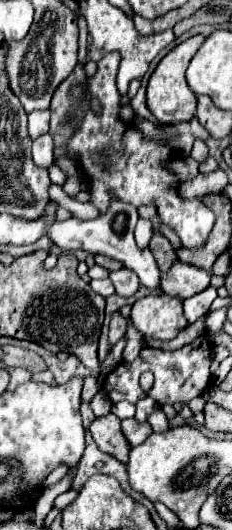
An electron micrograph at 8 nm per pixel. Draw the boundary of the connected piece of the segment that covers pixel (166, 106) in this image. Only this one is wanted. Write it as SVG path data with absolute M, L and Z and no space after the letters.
M197 34L187 38L185 42L181 42L179 46L175 46L155 68L155 72L149 78L147 84L147 106L151 110L151 114L157 118L157 122L161 124L179 124L179 122L189 122L195 116L197 110L197 96L191 92L191 88L187 86L185 80L185 70L191 62L191 58L195 56L195 52L199 50L199 46L203 44L205 36Z

